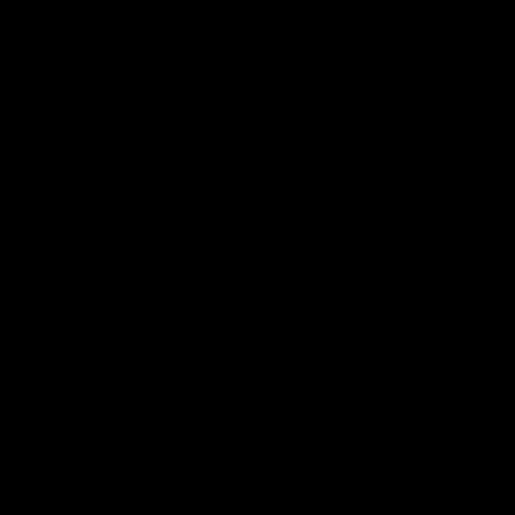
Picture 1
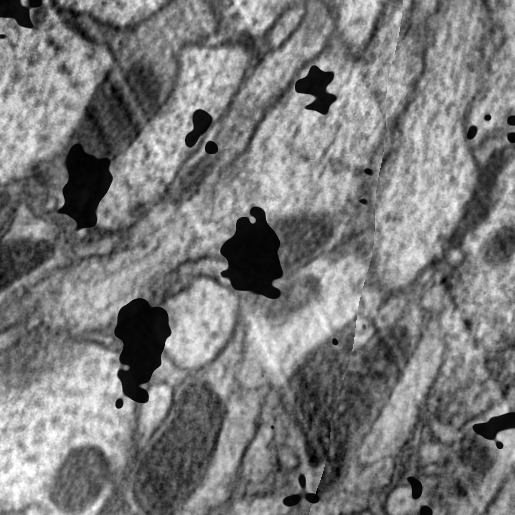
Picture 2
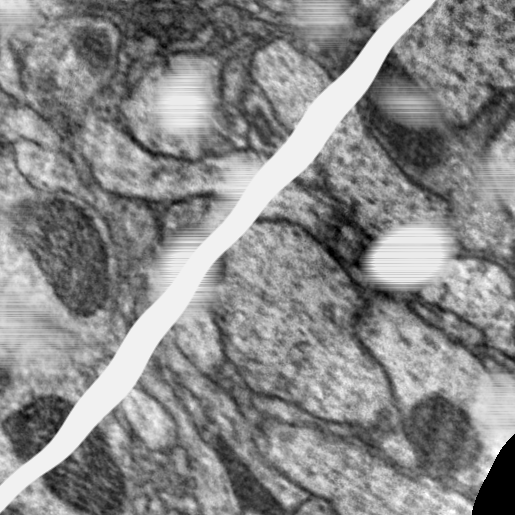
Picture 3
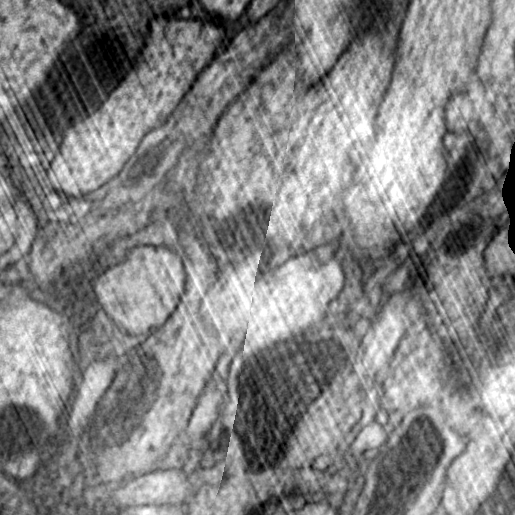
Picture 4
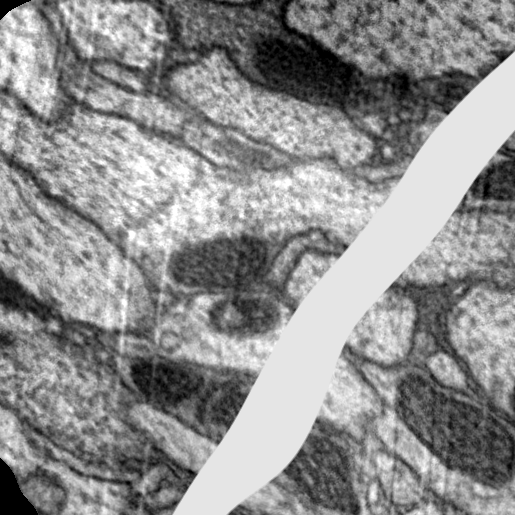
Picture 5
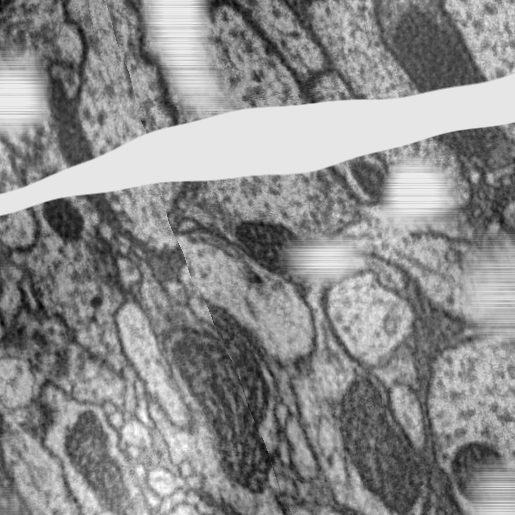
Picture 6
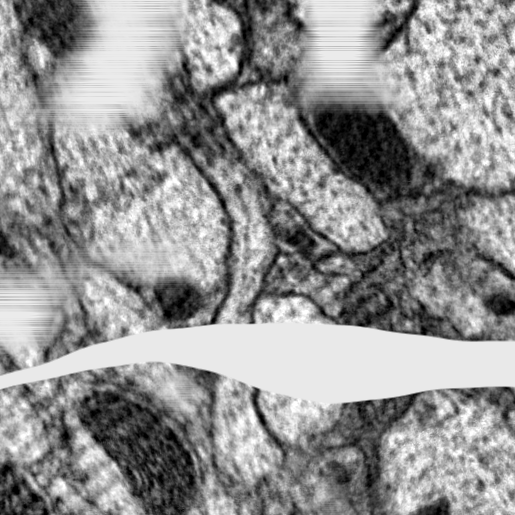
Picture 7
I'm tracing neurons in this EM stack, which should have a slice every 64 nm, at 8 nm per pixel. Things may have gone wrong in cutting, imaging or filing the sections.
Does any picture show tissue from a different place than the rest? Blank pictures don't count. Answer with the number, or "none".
none

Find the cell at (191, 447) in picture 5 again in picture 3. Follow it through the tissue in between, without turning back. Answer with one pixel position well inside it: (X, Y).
(156, 429)

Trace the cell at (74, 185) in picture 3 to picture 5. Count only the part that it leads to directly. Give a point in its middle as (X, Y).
(400, 483)

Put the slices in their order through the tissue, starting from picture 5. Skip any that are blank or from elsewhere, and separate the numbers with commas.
5, 2, 6, 4, 7, 3

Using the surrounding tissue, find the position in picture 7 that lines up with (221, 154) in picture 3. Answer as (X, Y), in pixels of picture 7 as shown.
(266, 276)

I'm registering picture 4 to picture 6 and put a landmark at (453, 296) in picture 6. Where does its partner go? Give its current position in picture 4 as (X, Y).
(60, 266)

